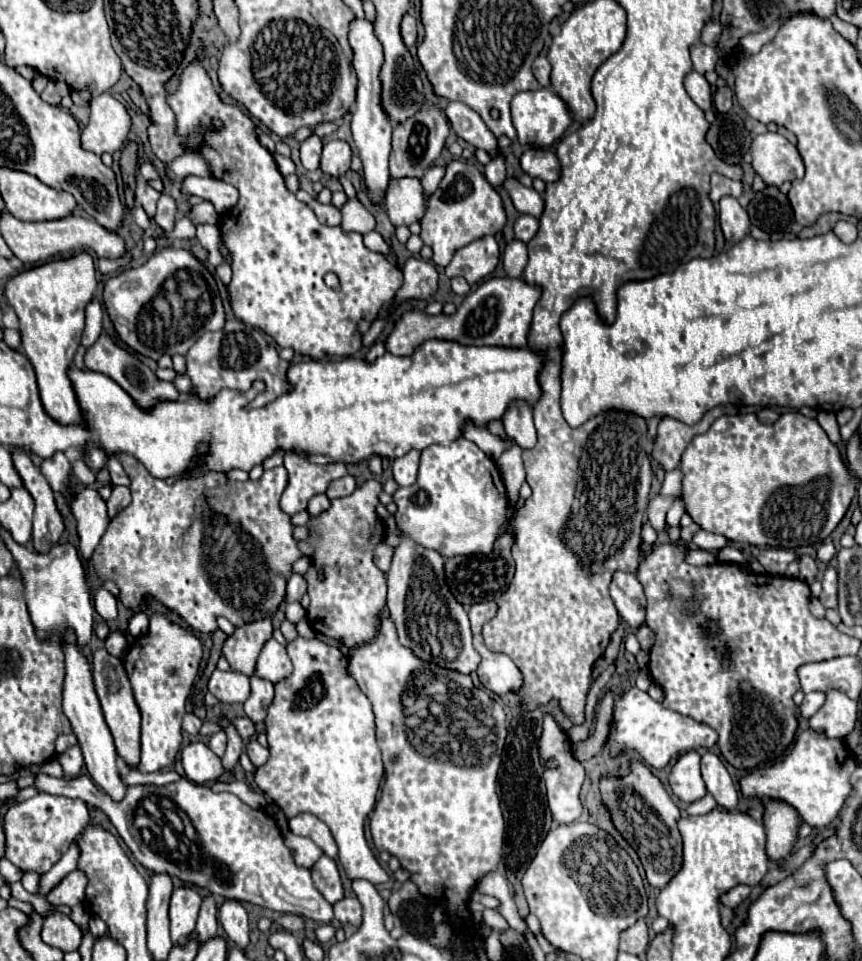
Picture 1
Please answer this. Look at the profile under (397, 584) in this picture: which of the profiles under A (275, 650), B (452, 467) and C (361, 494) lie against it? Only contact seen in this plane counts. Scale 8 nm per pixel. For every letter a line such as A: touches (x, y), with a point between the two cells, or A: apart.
A: apart
B: touches (423, 546)
C: touches (386, 593)

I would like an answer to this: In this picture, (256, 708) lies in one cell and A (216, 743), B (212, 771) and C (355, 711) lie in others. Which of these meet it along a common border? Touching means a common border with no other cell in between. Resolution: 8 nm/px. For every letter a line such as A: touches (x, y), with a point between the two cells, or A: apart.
A: apart
B: apart
C: touches (270, 702)

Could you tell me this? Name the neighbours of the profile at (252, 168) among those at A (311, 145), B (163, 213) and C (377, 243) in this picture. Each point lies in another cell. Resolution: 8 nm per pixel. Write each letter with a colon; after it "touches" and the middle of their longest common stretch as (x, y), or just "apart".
A: apart
B: apart
C: touches (372, 250)

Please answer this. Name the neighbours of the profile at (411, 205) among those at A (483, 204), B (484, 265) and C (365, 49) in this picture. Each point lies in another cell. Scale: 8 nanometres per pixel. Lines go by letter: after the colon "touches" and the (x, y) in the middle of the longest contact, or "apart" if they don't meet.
A: touches (426, 210)
B: apart
C: touches (386, 189)

